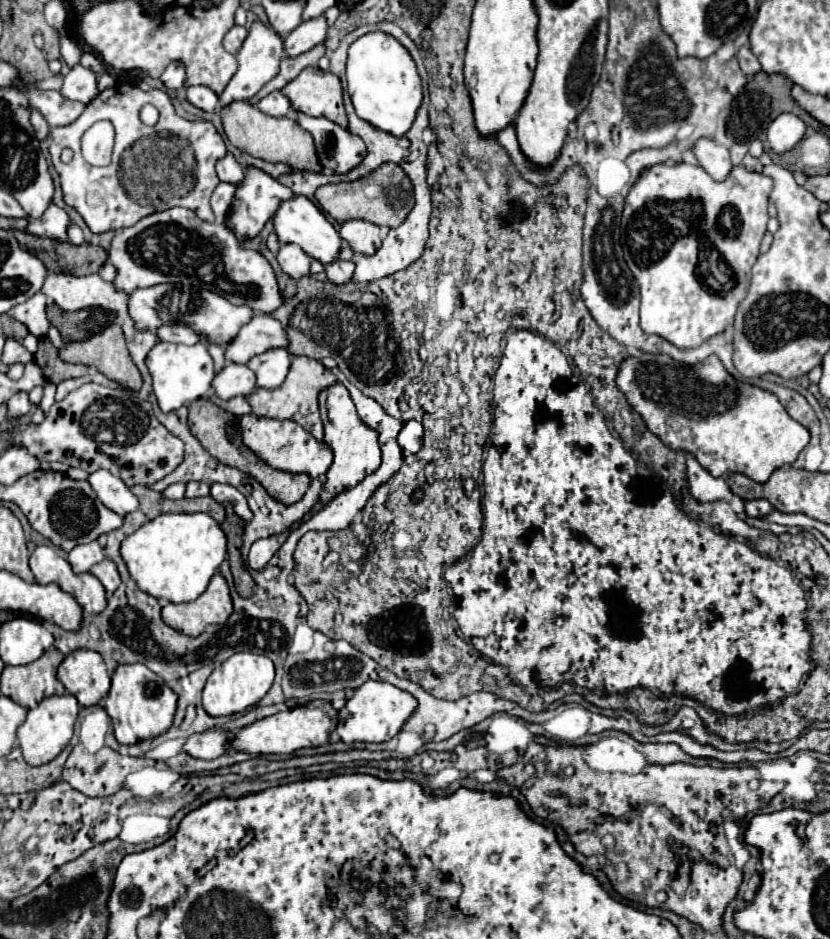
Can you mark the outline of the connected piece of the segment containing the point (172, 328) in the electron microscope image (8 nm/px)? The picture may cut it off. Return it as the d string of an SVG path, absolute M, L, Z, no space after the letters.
M169 324L169 326L161 326L155 330L157 338L163 342L183 342L183 344L195 344L199 340L205 340L201 336L197 336L189 326L185 324Z

